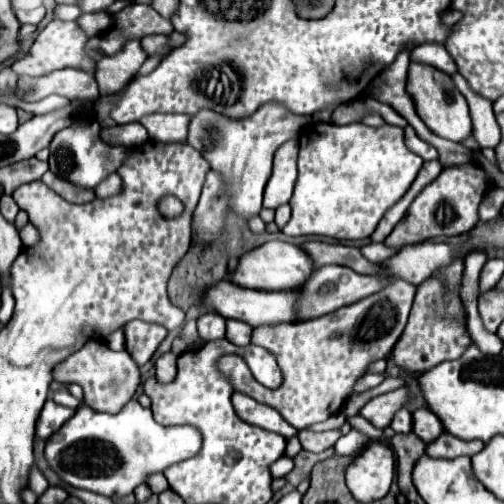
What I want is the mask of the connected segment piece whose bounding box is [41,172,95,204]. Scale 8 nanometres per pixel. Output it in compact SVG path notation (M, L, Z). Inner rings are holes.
M47 172L41 180L43 180L49 188L53 188L61 198L69 200L71 204L87 204L87 202L91 202L91 200L95 198L95 192L93 192L93 190L77 188L77 186L73 186L73 184L61 180L61 178L57 178L57 176L51 174L51 172Z

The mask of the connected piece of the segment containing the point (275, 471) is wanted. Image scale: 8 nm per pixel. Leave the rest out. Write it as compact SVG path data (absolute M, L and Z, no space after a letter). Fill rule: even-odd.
M283 456L281 460L277 460L277 462L271 466L271 476L273 476L273 478L283 478L283 476L287 476L291 470L293 470L293 460L291 460L289 456Z

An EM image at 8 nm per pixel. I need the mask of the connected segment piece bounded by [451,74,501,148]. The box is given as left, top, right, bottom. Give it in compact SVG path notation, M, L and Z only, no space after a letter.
M453 74L451 78L453 78L457 90L465 96L465 100L469 104L471 118L473 118L473 136L475 136L479 148L495 148L501 140L501 130L495 120L491 102L485 100L483 96L479 96L477 92L473 92L461 74Z

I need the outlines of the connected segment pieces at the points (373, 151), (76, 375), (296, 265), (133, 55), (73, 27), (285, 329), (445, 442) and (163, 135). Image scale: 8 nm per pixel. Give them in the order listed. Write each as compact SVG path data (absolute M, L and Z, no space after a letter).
M319 123L313 129L303 130L300 140L307 141L300 142L297 184L295 184L293 198L289 200L292 209L291 220L281 230L285 236L321 234L337 240L359 240L371 236L375 226L383 218L385 210L393 206L409 190L411 182L415 180L423 164L423 160L405 146L403 128L389 126L389 124L381 128L369 128L365 124L338 126L332 123Z
M89 340L81 350L67 356L53 368L53 380L75 382L83 388L83 402L97 410L117 414L141 386L141 370L129 352L113 352L103 340Z
M273 240L273 242L267 242L267 244L247 252L247 254L243 254L235 274L229 276L229 280L239 284L239 286L245 286L245 288L281 292L281 290L301 288L305 284L305 280L309 280L313 270L315 270L313 260L309 258L309 254L305 250L301 250L299 246L293 246L289 242Z
M141 40L128 41L121 52L105 56L99 60L97 84L100 96L117 93L145 62L147 54L141 46Z
M51 20L45 26L45 30L37 36L31 50L23 58L19 58L11 68L13 68L13 72L17 76L47 76L49 72L55 72L55 70L61 70L61 68L67 68L67 66L89 72L89 74L95 74L97 62L87 56L83 36L81 36L81 46L83 48L79 48L79 24L77 22Z
M389 286L377 294L371 294L369 298L313 320L255 328L251 342L273 352L279 368L283 370L283 384L275 390L259 384L245 362L235 354L221 356L217 368L227 376L235 392L247 394L257 402L275 408L297 430L309 428L337 414L351 396L357 380L367 374L369 364L391 354L407 324L413 296L415 288Z
M441 434L435 442L431 442L427 446L427 454L431 458L459 458L459 456L475 456L485 448L485 444L481 440L471 440L465 442L453 434Z
M157 114L141 120L150 140L167 144L185 144L189 134L189 116L187 114Z

